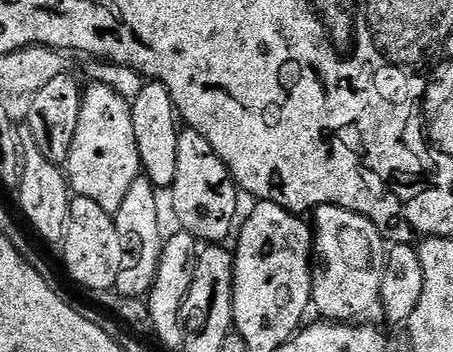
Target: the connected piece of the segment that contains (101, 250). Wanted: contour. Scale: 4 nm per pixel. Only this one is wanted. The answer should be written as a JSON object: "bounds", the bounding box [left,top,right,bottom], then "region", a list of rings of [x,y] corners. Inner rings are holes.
{"bounds":[62,195,126,292],"region":[[[76,195],[70,205],[68,228],[62,244],[64,267],[69,277],[80,287],[111,292],[118,281],[119,271],[126,266],[124,249],[126,243],[119,237],[114,215],[90,198]]]}

